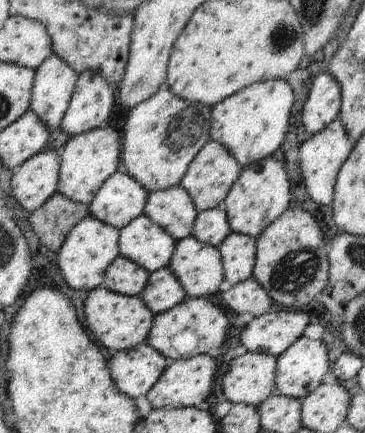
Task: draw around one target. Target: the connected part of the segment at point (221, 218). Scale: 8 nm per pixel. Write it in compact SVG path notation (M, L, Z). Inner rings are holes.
M222 207L198 213L192 224L191 236L210 246L220 245L231 234L228 216Z

